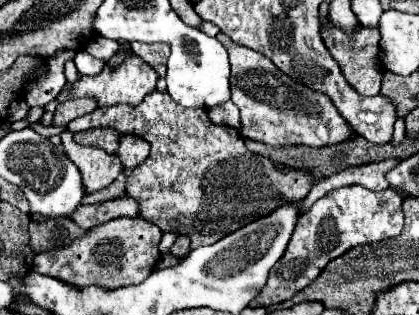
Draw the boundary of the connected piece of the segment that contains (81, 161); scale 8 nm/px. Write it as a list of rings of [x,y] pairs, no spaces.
[[[63,130],[59,136],[63,142],[65,154],[81,172],[85,194],[93,194],[101,188],[109,186],[123,170],[119,158],[115,154],[107,154],[99,148],[87,148],[87,146],[75,144],[69,130]]]

